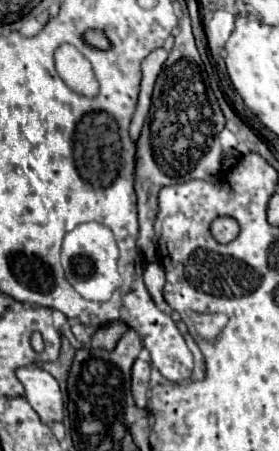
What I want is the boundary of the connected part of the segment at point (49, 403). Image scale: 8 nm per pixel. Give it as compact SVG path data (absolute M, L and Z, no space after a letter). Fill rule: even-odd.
M25 366L17 370L17 378L25 386L25 398L41 422L51 424L63 420L63 396L57 380L49 372L37 366Z

